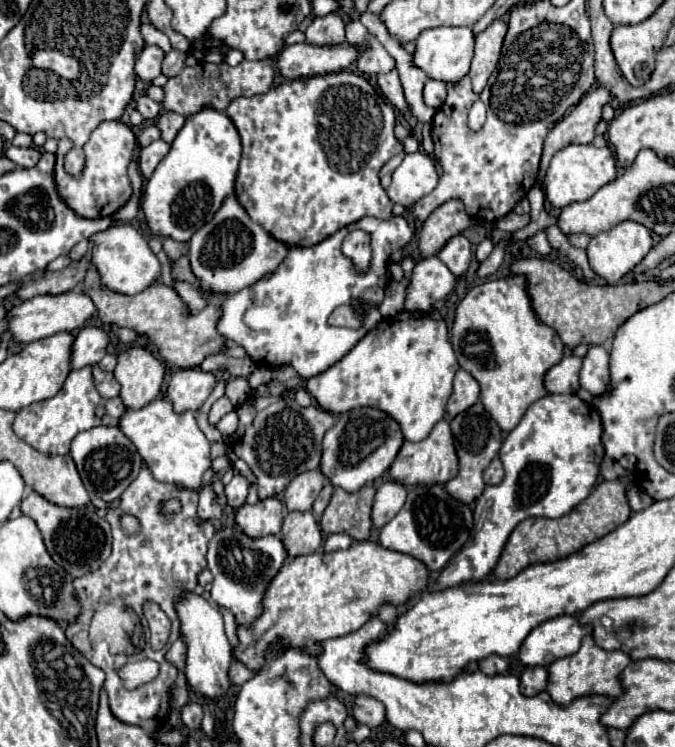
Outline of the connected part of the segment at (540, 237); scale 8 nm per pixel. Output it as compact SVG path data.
M545 233L533 235L527 243L529 243L529 247L531 247L533 251L537 251L537 253L541 253L541 255L549 255L549 253L551 253L551 245L549 245Z

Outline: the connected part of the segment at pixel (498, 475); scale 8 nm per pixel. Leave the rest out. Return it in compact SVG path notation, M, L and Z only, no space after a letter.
M495 457L495 459L489 463L489 467L485 469L483 479L485 479L487 485L499 485L499 483L503 481L503 465L501 465L501 461L499 461L497 457Z

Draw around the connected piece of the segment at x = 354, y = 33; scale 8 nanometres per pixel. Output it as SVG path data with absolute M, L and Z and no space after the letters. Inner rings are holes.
M347 19L347 41L349 43L363 43L363 39L367 39L369 31L361 25L361 21L357 19Z

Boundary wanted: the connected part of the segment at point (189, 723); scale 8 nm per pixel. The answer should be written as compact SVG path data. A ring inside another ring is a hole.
M187 703L183 709L181 709L181 719L183 719L183 725L189 729L189 731L195 731L201 727L201 719L203 719L203 709L201 705L197 703Z

